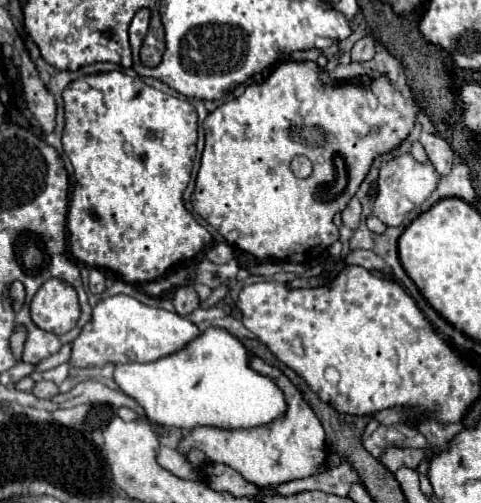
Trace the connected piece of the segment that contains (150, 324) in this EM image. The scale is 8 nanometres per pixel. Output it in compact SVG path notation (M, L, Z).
M114 295L100 299L92 311L92 319L82 327L72 343L72 367L102 367L106 363L148 363L184 349L200 335L196 323L174 311L150 307L130 295Z

